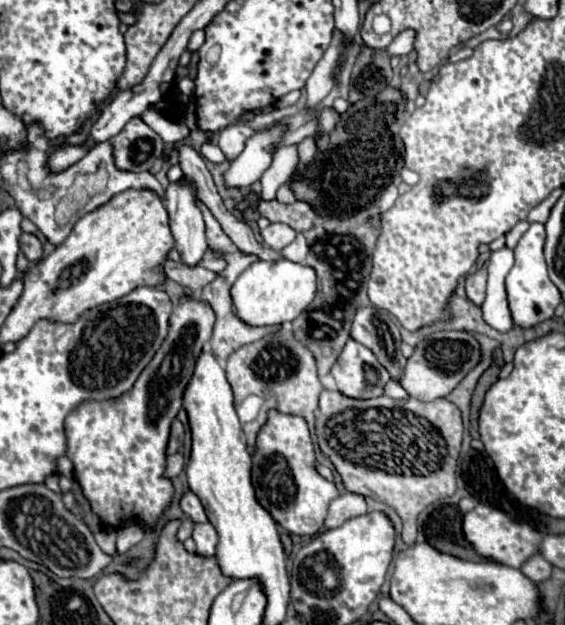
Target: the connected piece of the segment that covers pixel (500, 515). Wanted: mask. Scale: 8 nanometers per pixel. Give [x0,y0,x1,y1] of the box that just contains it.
[462,504,542,568]

